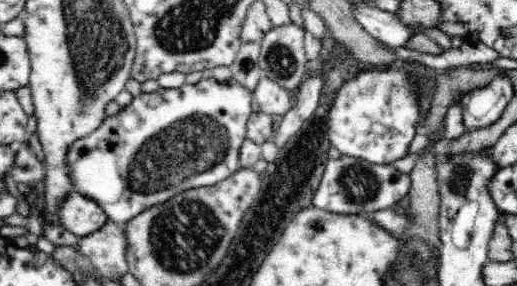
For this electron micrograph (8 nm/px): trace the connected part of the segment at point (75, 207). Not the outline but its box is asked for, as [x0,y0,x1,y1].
[58,191,109,238]

